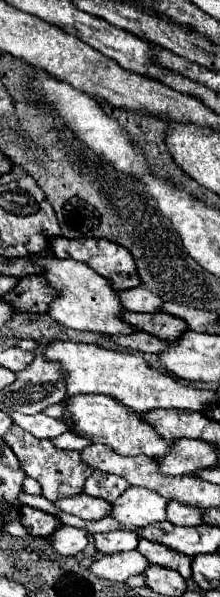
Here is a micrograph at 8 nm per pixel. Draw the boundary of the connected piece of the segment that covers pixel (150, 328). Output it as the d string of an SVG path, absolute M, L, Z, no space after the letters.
M125 312L123 320L131 326L135 326L137 330L149 332L161 340L167 340L167 342L181 338L181 334L187 330L187 324L181 318L165 314L165 312L155 312L155 314Z

